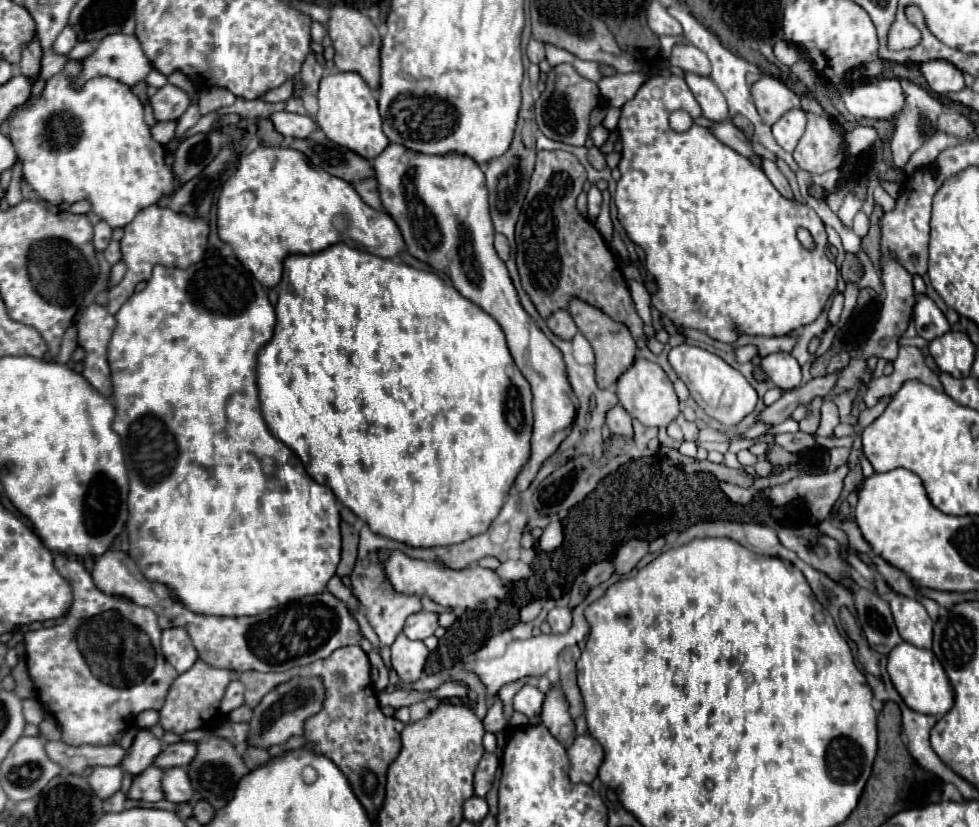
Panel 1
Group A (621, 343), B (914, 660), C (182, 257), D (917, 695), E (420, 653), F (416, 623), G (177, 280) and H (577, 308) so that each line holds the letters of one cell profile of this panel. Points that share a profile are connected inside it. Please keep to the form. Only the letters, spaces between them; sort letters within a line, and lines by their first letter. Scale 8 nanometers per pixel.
A H
B D
C
E
F
G

